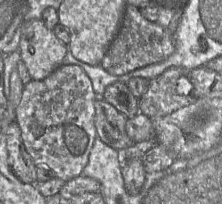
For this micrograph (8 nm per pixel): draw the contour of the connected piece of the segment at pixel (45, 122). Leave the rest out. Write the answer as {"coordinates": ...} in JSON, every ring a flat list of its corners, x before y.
{"coordinates":[[60,65,43,80,25,84,16,108,23,145,36,166,50,168,64,182,82,174,97,137,95,94,91,80,77,65]]}

